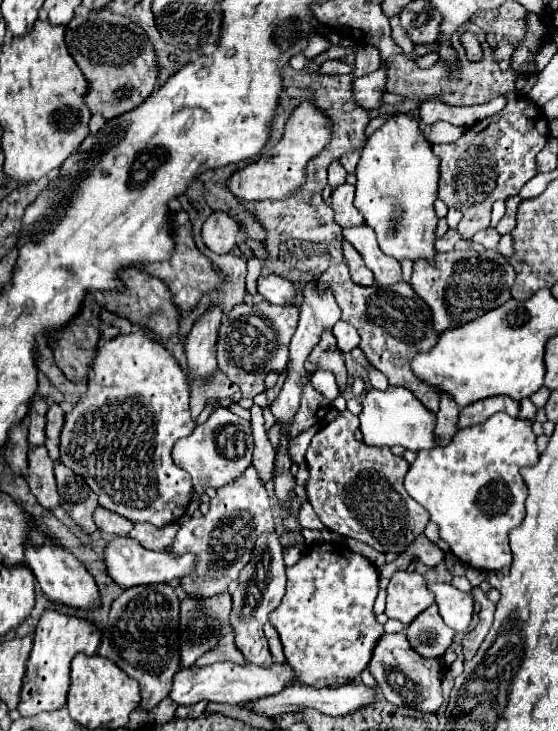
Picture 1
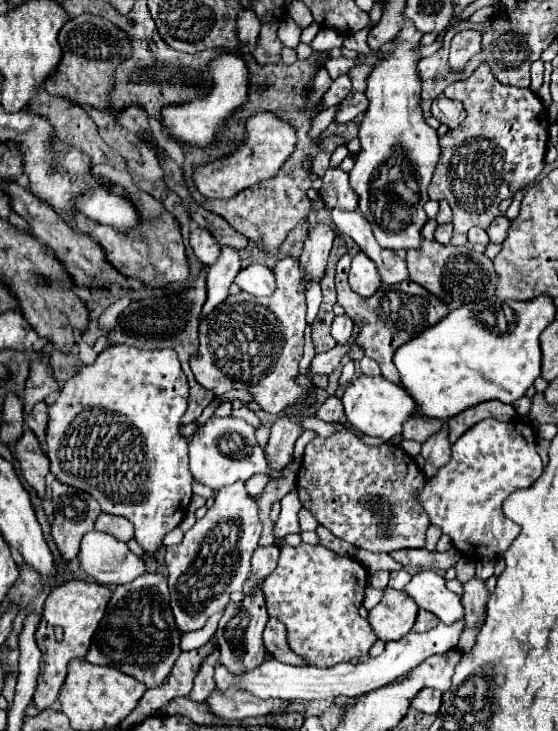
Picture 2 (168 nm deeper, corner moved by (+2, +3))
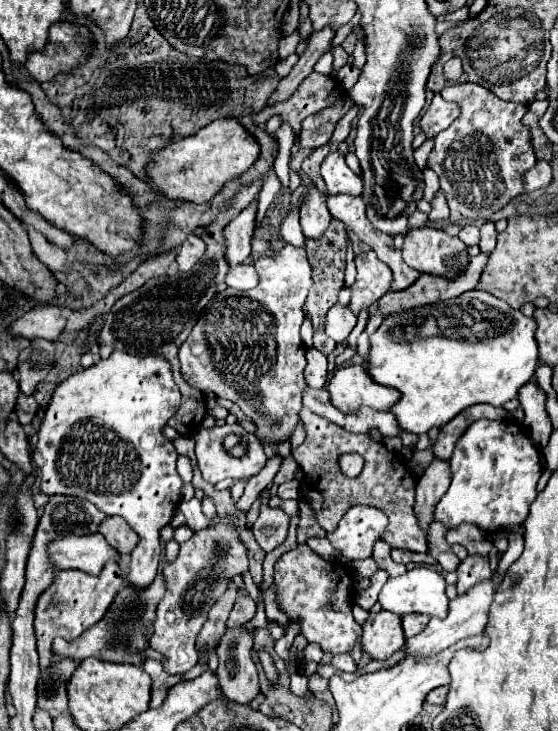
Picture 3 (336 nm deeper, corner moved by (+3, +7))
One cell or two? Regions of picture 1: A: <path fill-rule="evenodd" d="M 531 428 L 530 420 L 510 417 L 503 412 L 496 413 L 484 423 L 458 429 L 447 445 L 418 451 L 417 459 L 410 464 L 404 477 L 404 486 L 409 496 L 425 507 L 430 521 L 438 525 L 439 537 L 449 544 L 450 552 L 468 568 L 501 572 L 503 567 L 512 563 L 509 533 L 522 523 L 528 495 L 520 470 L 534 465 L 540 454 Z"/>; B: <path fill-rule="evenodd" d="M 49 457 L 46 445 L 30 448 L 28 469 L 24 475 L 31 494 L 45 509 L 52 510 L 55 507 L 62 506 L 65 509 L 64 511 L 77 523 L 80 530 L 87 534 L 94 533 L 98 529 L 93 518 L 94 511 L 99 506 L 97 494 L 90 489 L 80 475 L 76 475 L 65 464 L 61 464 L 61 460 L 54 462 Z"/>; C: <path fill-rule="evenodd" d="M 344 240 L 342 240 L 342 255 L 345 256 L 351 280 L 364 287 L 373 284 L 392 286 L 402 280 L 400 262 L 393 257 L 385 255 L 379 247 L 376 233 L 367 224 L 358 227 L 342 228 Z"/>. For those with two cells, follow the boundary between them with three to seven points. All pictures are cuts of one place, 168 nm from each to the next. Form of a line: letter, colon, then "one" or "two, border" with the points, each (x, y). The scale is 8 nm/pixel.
A: one
B: two, border (54, 462), (53, 473), (61, 505)
C: two, border (344, 240), (360, 254), (364, 264), (372, 273), (374, 283)

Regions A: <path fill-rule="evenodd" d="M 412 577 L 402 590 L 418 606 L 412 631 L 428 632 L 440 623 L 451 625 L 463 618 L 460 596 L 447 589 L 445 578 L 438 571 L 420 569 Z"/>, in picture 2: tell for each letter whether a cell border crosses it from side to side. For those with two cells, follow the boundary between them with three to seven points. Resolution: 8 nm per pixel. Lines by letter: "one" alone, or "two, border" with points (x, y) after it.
A: two, border (418, 609), (430, 611), (440, 622)

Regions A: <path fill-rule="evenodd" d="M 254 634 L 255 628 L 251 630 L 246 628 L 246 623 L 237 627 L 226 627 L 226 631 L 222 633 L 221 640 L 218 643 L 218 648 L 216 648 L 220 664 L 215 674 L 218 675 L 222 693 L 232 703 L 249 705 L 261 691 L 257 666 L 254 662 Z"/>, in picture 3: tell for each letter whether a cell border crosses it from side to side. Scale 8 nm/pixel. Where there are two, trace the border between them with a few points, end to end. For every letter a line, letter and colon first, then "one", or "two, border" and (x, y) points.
A: one

